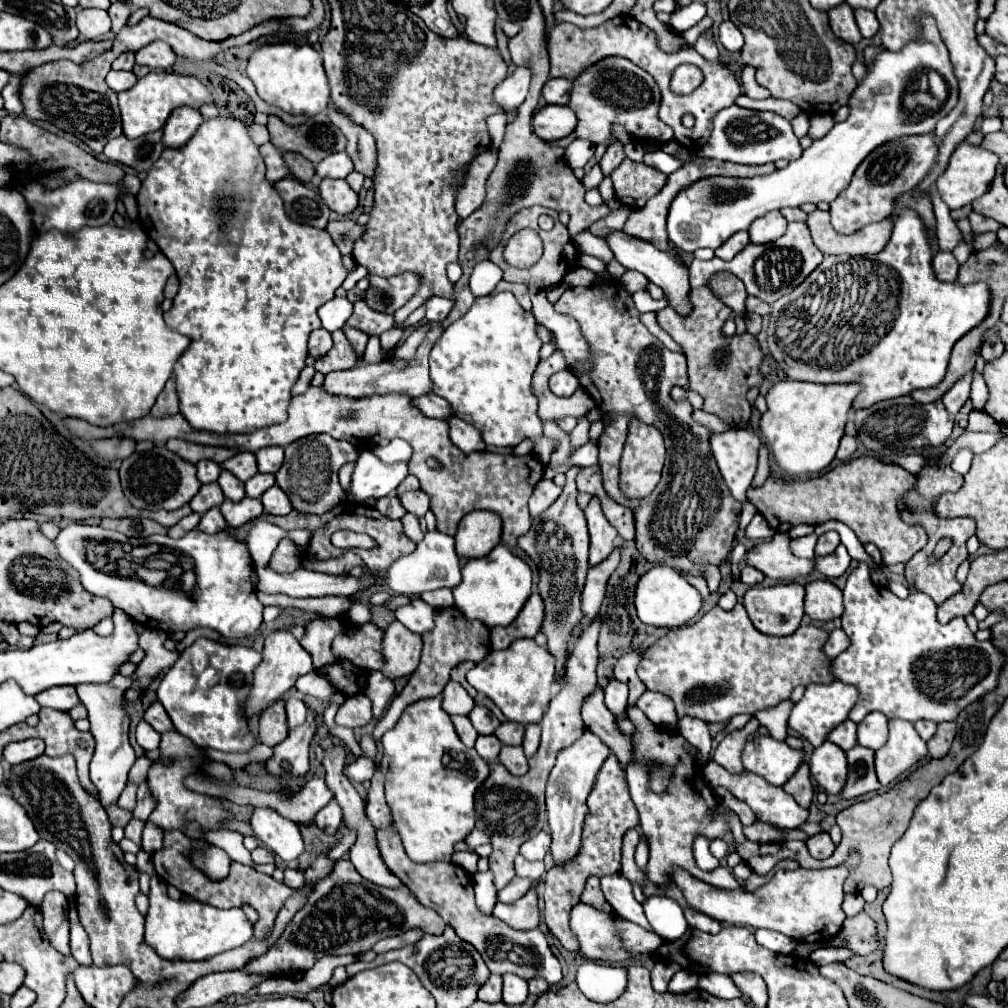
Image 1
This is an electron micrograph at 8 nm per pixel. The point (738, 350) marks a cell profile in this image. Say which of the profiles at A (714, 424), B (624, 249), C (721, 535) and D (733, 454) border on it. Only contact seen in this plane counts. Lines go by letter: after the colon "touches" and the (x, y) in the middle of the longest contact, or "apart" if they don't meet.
A: touches (717, 416)
B: touches (691, 304)
C: touches (687, 371)
D: touches (737, 426)

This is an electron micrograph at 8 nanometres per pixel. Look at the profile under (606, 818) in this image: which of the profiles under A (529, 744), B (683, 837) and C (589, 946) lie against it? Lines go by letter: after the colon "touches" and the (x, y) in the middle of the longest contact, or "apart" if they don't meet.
A: apart
B: touches (631, 798)
C: touches (571, 927)

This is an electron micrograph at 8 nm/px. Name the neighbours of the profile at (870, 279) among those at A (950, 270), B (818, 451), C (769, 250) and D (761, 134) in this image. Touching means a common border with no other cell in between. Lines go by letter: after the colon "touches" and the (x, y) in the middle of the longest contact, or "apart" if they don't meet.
A: touches (935, 273)
B: touches (831, 383)
C: touches (801, 283)
D: apart

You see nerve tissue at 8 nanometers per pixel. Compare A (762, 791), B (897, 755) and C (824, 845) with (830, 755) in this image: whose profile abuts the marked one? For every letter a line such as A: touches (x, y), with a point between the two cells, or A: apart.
A: apart
B: apart
C: apart

